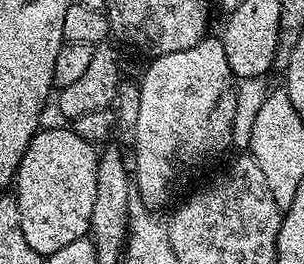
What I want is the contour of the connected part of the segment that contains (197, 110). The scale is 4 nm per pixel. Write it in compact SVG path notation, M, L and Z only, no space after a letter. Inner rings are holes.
M204 37L194 48L152 58L140 82L134 182L139 198L151 208L160 208L167 200L168 185L179 170L203 158L216 158L232 146L236 82L230 64L226 64L223 41L212 37Z

